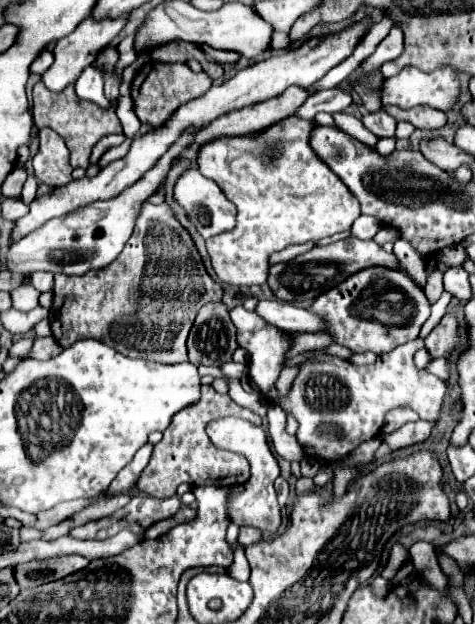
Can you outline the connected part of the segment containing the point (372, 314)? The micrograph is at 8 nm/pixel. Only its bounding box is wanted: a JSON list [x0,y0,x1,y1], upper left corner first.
[309,266,429,354]

